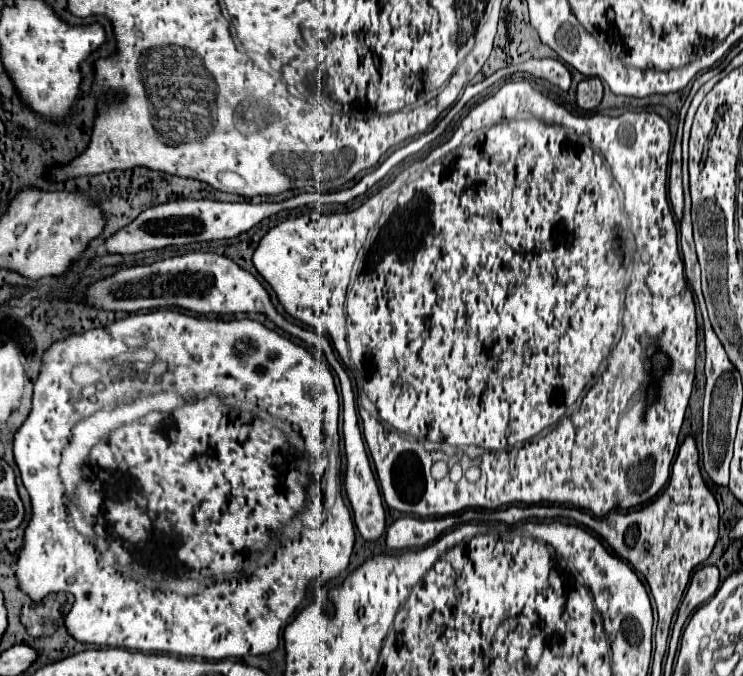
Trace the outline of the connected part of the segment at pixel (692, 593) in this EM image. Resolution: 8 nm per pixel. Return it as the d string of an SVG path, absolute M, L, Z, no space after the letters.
M705 566L705 568L697 570L693 574L687 596L683 598L683 602L677 610L679 620L685 620L687 616L691 616L703 602L707 602L717 592L717 588L719 588L719 570L715 566Z

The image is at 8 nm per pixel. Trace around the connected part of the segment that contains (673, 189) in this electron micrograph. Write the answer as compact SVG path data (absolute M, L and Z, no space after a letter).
M671 160L669 166L669 200L671 200L671 208L677 216L677 220L681 218L681 210L683 210L683 186L681 186L681 160Z

